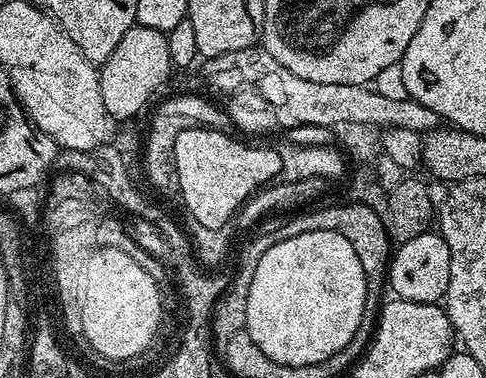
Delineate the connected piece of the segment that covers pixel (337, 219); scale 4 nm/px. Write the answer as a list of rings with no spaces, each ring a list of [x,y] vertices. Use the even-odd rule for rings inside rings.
[[[349,200],[348,205],[326,204],[321,204],[321,209],[312,207],[307,211],[297,212],[288,217],[292,217],[289,221],[287,219],[281,220],[278,229],[280,233],[288,233],[288,239],[294,239],[294,235],[306,235],[306,231],[338,231],[338,235],[345,237],[354,246],[354,251],[362,263],[362,271],[366,275],[366,283],[368,284],[364,313],[372,313],[372,321],[368,321],[368,334],[373,337],[376,334],[376,322],[380,319],[380,306],[386,297],[384,289],[386,293],[388,267],[394,252],[394,242],[388,237],[383,216],[376,214],[370,207],[354,200]]]

